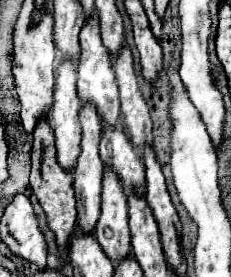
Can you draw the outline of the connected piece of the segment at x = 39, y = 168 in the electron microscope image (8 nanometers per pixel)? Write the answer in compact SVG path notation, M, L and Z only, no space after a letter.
M39 121L33 133L33 167L31 167L31 187L33 193L37 195L51 231L57 235L57 245L59 245L59 259L67 257L67 243L69 237L73 235L75 229L75 219L77 219L77 209L75 209L75 193L73 193L73 173L69 169L63 169L57 163L57 151L55 151L55 135L49 125L49 121Z

